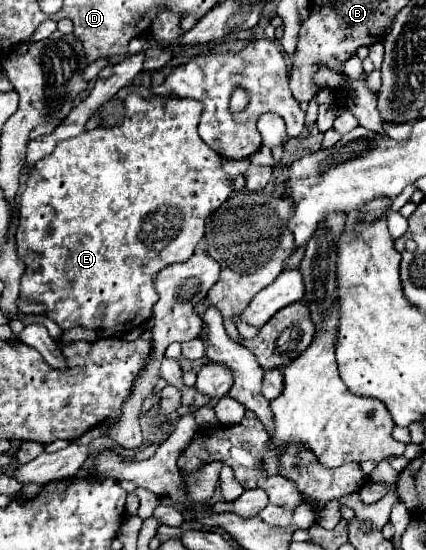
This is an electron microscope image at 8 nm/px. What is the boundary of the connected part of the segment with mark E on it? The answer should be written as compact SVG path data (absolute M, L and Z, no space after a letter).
M132 92L124 100L124 118L122 122L110 126L108 130L98 126L94 130L84 130L80 136L58 142L54 152L48 154L46 158L38 160L34 168L28 172L28 180L24 184L24 190L20 194L20 206L18 206L18 254L26 264L26 272L22 276L20 284L20 294L42 302L46 306L46 316L52 318L62 330L74 328L74 326L84 326L90 330L100 330L100 328L112 328L118 332L136 328L144 324L152 316L152 308L158 302L158 294L154 290L154 278L156 274L174 262L186 262L196 252L196 246L200 244L204 236L204 226L210 214L228 200L228 196L234 192L234 182L232 178L222 170L220 156L206 146L200 136L198 136L198 122L202 116L202 102L190 100L190 98L176 98L176 96L150 96L142 98L140 94Z

